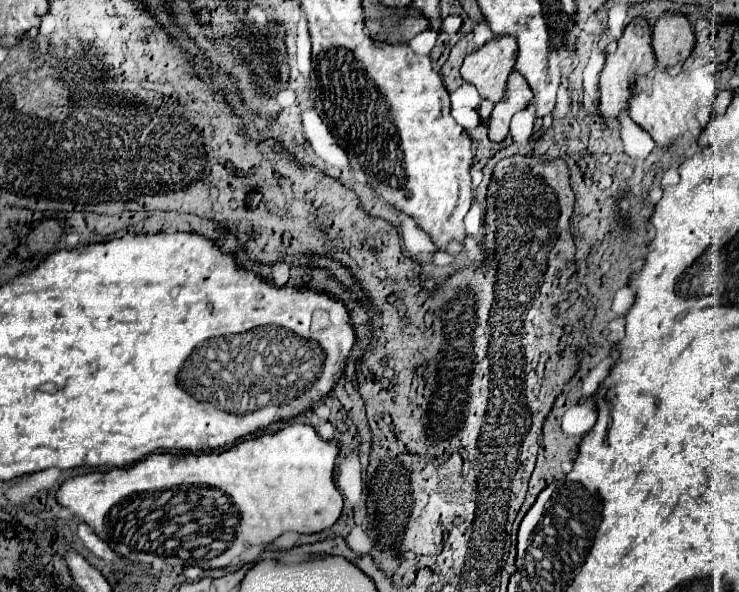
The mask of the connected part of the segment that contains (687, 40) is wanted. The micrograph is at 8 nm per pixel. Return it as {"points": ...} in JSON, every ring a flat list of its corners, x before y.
{"points":[[663,16,657,20,651,40,657,66,673,68,683,64,689,58,693,44,695,36,685,16]]}

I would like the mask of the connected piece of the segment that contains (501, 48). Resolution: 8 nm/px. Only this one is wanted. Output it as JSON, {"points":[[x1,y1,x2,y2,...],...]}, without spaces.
{"points":[[509,38,489,40,483,48,469,54,461,66,461,76,473,84,483,98,497,104,505,96,507,78,517,58,517,42]]}

